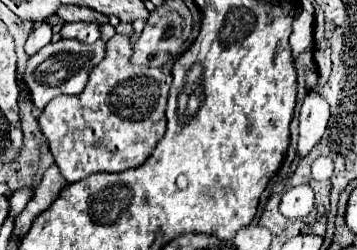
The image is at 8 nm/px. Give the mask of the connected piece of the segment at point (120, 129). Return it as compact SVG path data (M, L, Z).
M116 33L106 43L106 59L92 69L86 89L80 95L54 97L38 117L54 163L70 183L96 171L122 173L134 169L150 157L164 137L164 113L172 77L162 69L134 67L130 55L132 45L128 35Z

